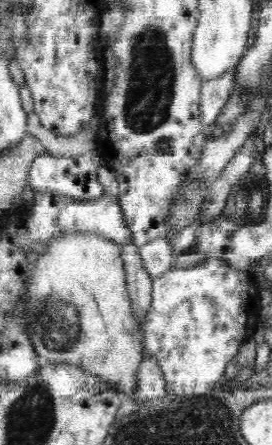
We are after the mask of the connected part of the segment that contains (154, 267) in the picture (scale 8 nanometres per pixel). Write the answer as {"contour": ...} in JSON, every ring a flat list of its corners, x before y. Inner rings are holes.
{"contour":[[155,238,144,244,134,244,134,247,150,279,154,280,173,268,174,256,166,239]]}

